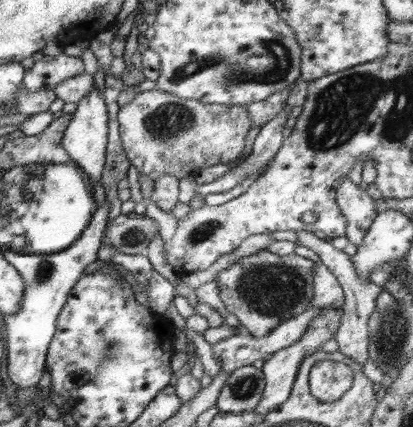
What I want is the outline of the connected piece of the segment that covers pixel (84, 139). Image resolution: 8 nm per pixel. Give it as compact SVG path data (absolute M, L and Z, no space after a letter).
M92 89L84 99L77 103L77 110L72 114L72 120L63 134L62 146L70 156L71 161L81 164L82 170L91 178L91 183L96 184L102 178L105 167L106 136L108 136L108 110L104 98L98 89Z

